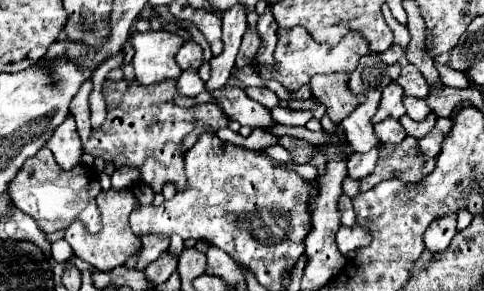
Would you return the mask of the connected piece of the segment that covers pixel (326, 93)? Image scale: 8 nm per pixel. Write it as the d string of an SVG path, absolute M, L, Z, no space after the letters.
M332 73L332 75L314 75L310 79L312 95L326 105L326 113L334 123L340 123L348 117L360 103L364 103L362 95L356 95L348 87L350 73Z

